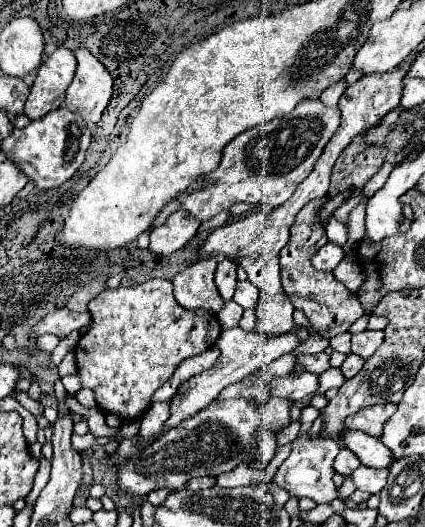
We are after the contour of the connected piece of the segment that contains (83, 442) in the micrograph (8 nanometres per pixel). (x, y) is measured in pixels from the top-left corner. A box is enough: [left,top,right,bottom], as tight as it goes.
[71,431,113,453]

